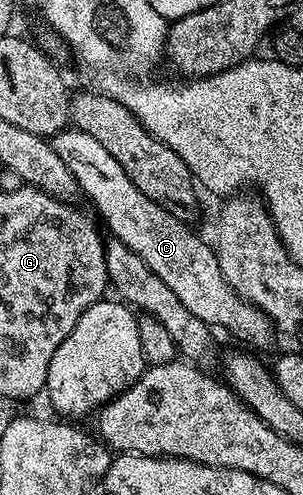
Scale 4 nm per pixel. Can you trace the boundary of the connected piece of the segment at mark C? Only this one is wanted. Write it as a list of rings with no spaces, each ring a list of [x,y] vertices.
[[[64,129],[57,132],[50,145],[79,182],[82,194],[91,198],[98,218],[105,227],[107,222],[110,234],[129,245],[129,249],[133,249],[133,253],[137,253],[137,257],[141,257],[141,261],[145,261],[145,265],[149,265],[149,269],[157,273],[157,277],[161,277],[173,293],[177,293],[177,301],[181,301],[193,317],[205,321],[212,329],[224,327],[229,334],[244,339],[248,343],[244,344],[251,349],[267,347],[277,338],[271,318],[242,299],[231,288],[229,281],[225,281],[214,246],[208,240],[206,243],[201,236],[194,235],[184,220],[173,217],[161,205],[149,201],[149,197],[145,197],[145,193],[129,181],[125,169],[121,169],[117,160],[97,140],[89,137],[89,133]]]

